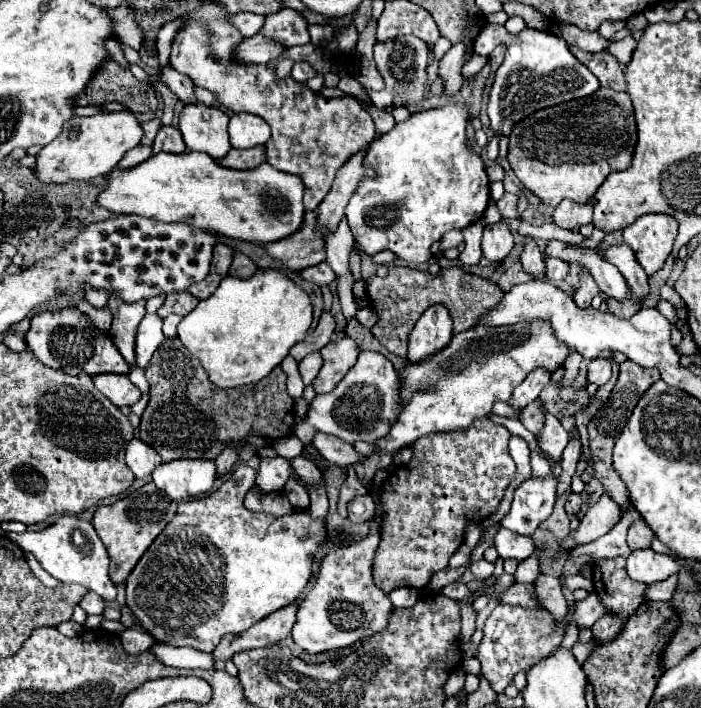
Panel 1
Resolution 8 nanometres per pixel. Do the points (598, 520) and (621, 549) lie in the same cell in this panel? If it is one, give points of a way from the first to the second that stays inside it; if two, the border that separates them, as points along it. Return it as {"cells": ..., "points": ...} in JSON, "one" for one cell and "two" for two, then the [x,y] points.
{"cells":"two","points":[[568,553],[578,545],[591,543],[607,535],[608,531],[614,528],[614,525],[620,521],[623,515]]}

